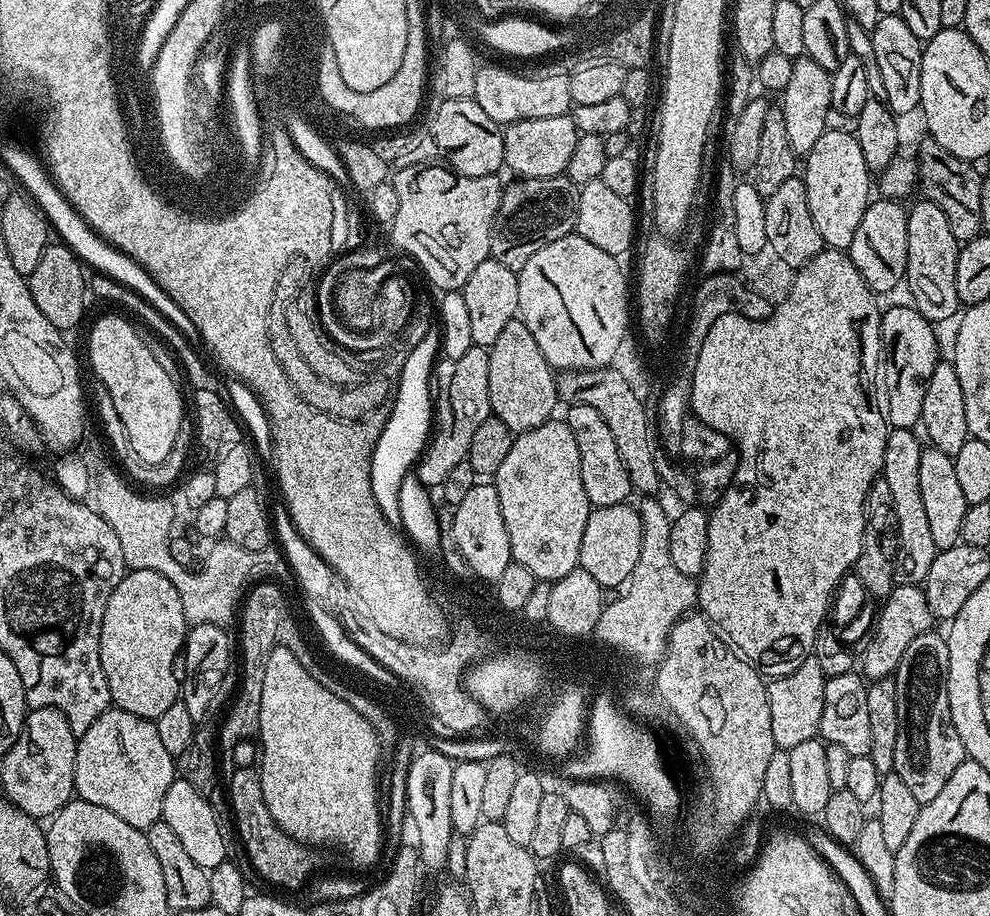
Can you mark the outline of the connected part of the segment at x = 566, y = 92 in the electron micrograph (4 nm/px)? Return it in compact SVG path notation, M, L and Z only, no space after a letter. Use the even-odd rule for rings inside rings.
M486 63L478 70L478 79L474 81L474 98L478 106L502 126L530 118L562 116L573 107L567 75L552 72L549 76L519 76L508 68Z

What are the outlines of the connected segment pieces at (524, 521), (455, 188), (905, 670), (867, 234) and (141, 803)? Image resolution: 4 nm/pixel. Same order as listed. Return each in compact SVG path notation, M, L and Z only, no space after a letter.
M553 418L534 430L519 433L510 446L510 454L506 454L502 466L498 466L494 483L498 490L498 502L502 502L506 534L510 534L513 561L526 566L526 570L530 570L530 574L534 574L540 582L566 578L566 574L579 565L582 530L586 530L586 518L590 511L586 489L582 486L578 442L574 442L574 434L567 422Z
M419 163L414 166L406 166L405 168L396 168L394 175L391 177L390 182L395 186L398 190L398 218L394 218L394 222L390 226L390 232L392 232L392 240L397 244L398 247L401 248L402 251L405 252L408 256L413 256L416 259L416 264L421 268L422 271L428 275L428 280L432 284L437 284L440 287L440 290L460 290L463 289L464 283L468 281L470 278L470 274L474 274L475 268L478 266L478 262L482 262L483 260L489 259L492 254L492 226L496 223L496 215L498 214L498 206L500 205L500 193L502 191L502 183L500 184L501 177L499 175L494 176L461 176L460 173L452 171L451 168L447 166L436 166L440 168L424 168L428 166L421 166Z
M933 630L926 634L918 634L914 642L902 654L902 662L896 668L894 679L896 682L896 705L898 706L898 743L894 749L894 766L892 772L906 787L914 793L914 798L920 796L918 802L921 806L929 804L942 788L932 788L936 780L932 776L944 776L944 781L950 782L950 774L958 770L958 766L966 753L962 746L962 738L958 738L958 730L954 730L954 722L950 714L950 698L948 697L948 671L950 670L950 650L947 639Z
M896 198L873 199L866 206L866 214L862 214L862 222L858 222L858 231L854 233L854 242L846 249L854 262L858 274L872 289L873 293L892 292L905 283L908 274L908 235L906 222L908 213L905 205Z
M112 706L85 732L79 733L74 762L75 795L86 802L94 802L94 806L102 806L102 810L110 810L110 814L118 814L118 818L122 818L122 822L130 822L130 826L147 830L161 820L162 798L166 798L166 790L170 790L177 776L177 761L163 748L156 725L151 720L143 720Z

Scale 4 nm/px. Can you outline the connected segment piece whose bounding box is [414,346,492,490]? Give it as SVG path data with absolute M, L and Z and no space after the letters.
M473 346L462 358L441 359L434 368L434 427L427 449L415 465L414 473L429 490L439 489L450 470L467 460L474 430L492 415L490 406L490 362L488 349Z

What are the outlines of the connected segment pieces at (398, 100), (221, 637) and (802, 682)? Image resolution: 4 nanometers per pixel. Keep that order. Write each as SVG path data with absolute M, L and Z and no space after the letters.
M334 50L324 51L323 63L320 68L320 81L326 95L327 107L330 106L336 112L357 120L364 128L400 128L408 124L416 116L420 103L424 100L424 85L430 82L430 74L422 72L404 72L404 63L398 66L398 72L386 86L374 90L373 95L353 95L350 86L342 82L342 74L338 74L338 66L334 58Z
M193 624L186 632L182 649L182 702L190 710L190 718L198 722L208 722L220 707L224 708L238 684L237 669L232 669L234 640L224 632L227 631L218 624Z
M806 657L802 666L785 676L774 676L767 681L770 702L770 730L774 733L777 749L787 750L802 742L810 742L820 735L822 722L822 698L826 698L826 682L822 666L816 657Z

